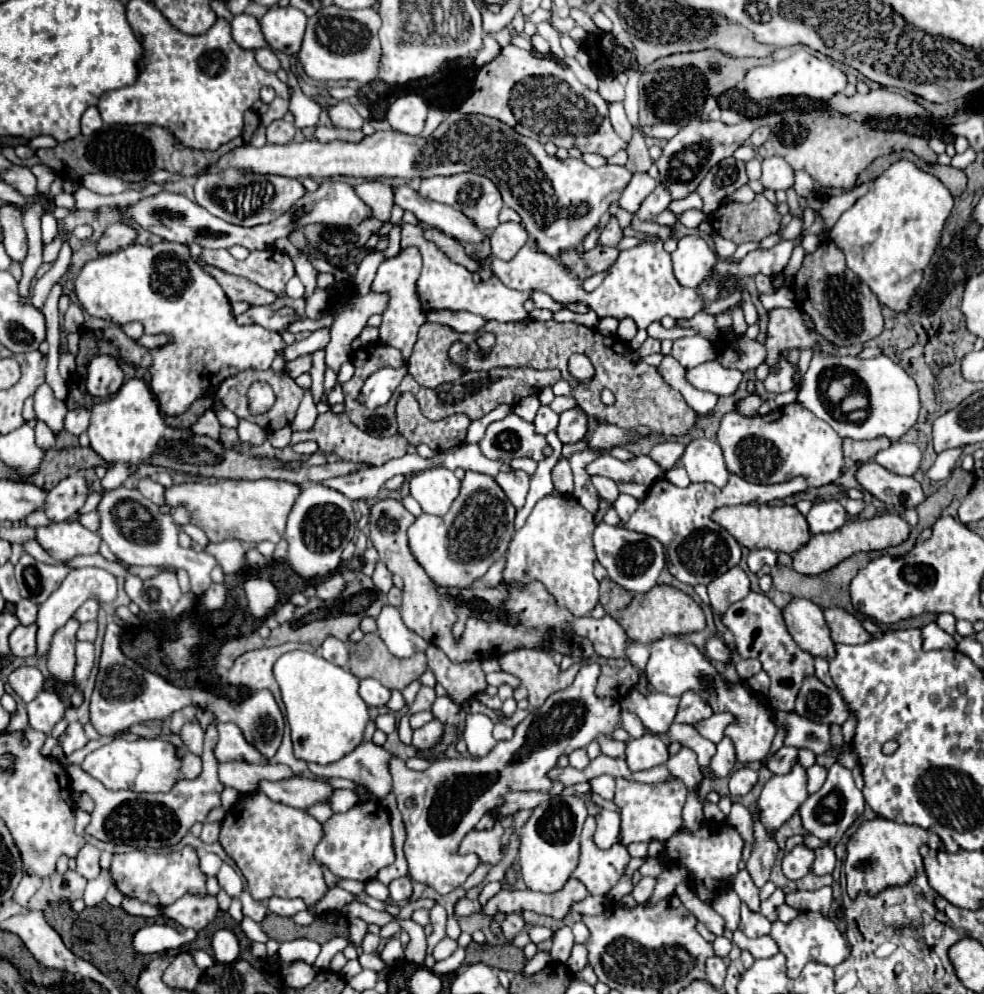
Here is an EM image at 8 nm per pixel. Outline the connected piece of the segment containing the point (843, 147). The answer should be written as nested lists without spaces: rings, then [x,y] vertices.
[[[815,111],[815,113],[799,113],[799,115],[789,113],[787,119],[783,119],[783,123],[771,129],[767,143],[759,147],[759,155],[761,157],[781,155],[795,171],[799,169],[807,171],[823,187],[851,189],[857,177],[871,165],[873,159],[903,149],[913,151],[917,157],[925,159],[927,163],[937,163],[937,153],[929,147],[927,139],[923,137],[897,133],[897,131],[875,131],[865,123],[853,121],[849,117]]]

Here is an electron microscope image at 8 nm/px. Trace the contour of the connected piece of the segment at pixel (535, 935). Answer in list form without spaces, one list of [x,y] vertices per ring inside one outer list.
[[[533,927],[531,931],[529,931],[529,935],[531,935],[531,941],[533,943],[541,943],[541,941],[547,941],[547,939],[553,939],[553,931],[551,929],[547,929],[547,927]]]

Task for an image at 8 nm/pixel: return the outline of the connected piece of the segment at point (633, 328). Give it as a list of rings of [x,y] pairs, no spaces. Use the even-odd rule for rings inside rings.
[[[621,319],[619,321],[619,329],[617,329],[617,335],[623,339],[623,341],[631,341],[637,333],[637,325],[633,323],[633,319]]]

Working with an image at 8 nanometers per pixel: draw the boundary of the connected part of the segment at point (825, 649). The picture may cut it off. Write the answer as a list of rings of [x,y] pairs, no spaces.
[[[793,599],[783,611],[789,635],[793,641],[813,657],[835,659],[835,643],[823,609],[809,599]]]

